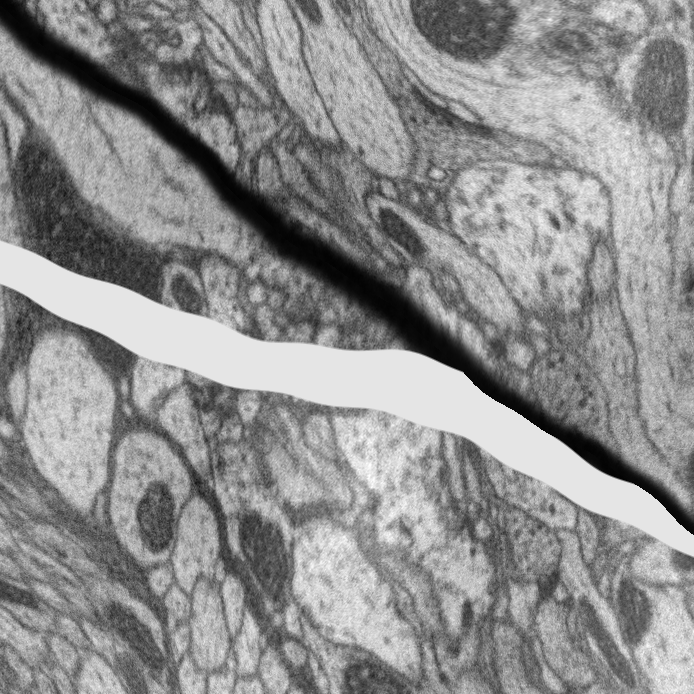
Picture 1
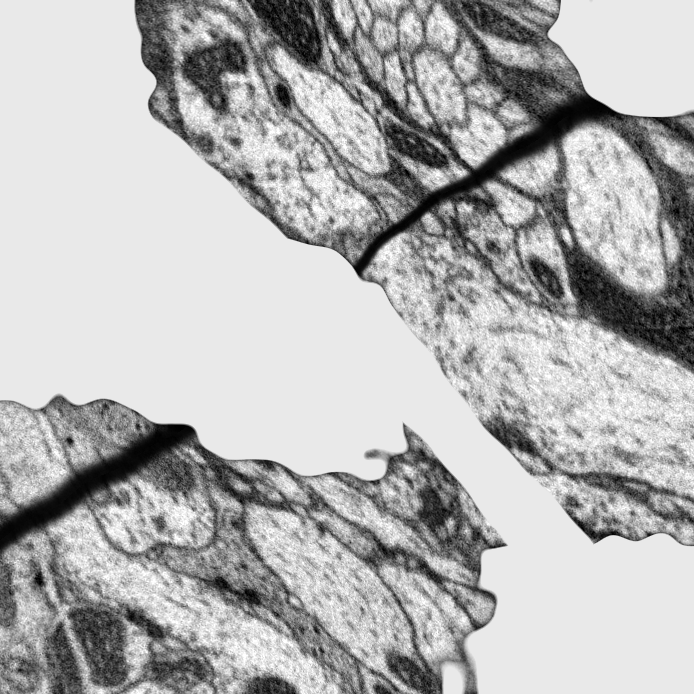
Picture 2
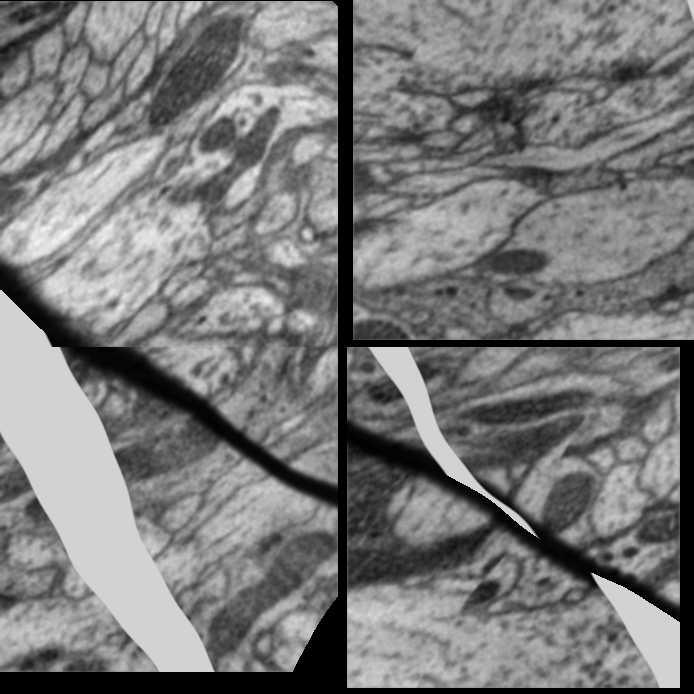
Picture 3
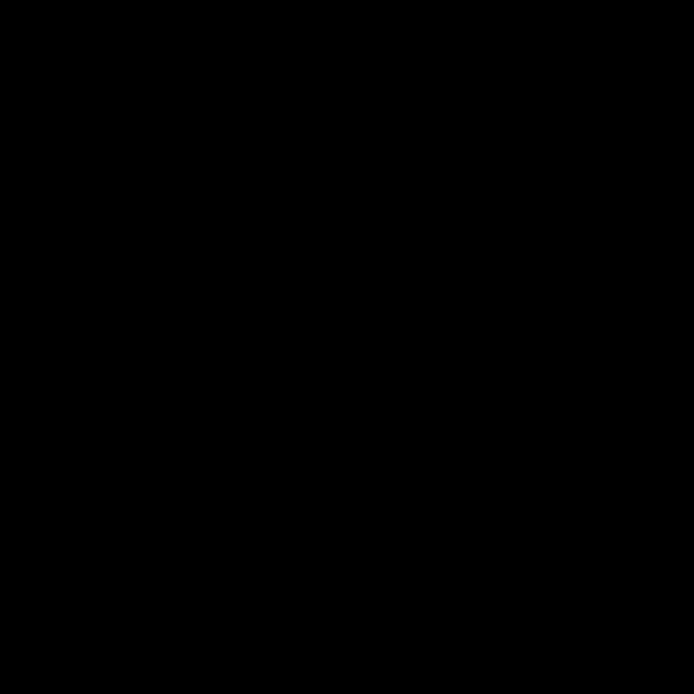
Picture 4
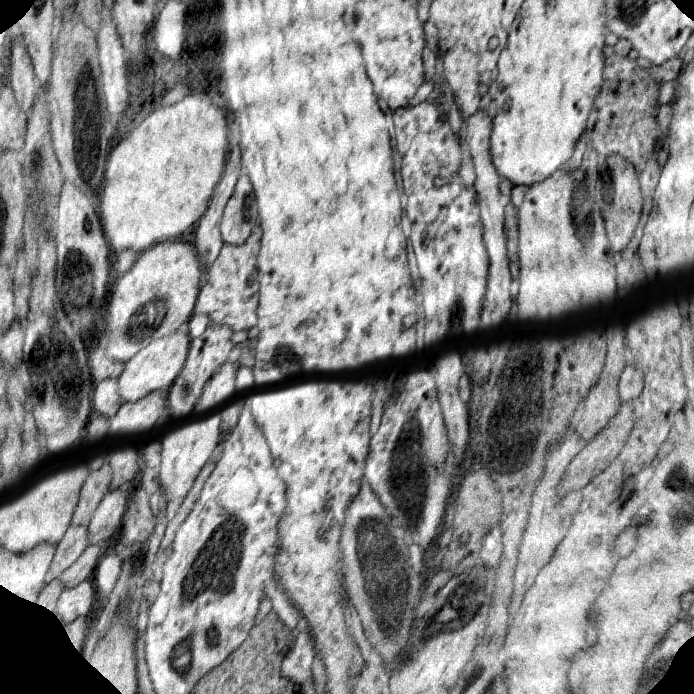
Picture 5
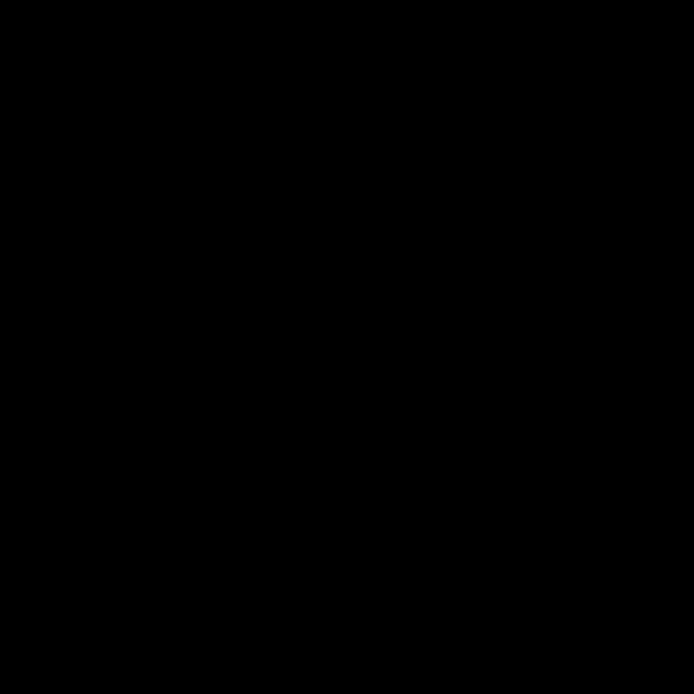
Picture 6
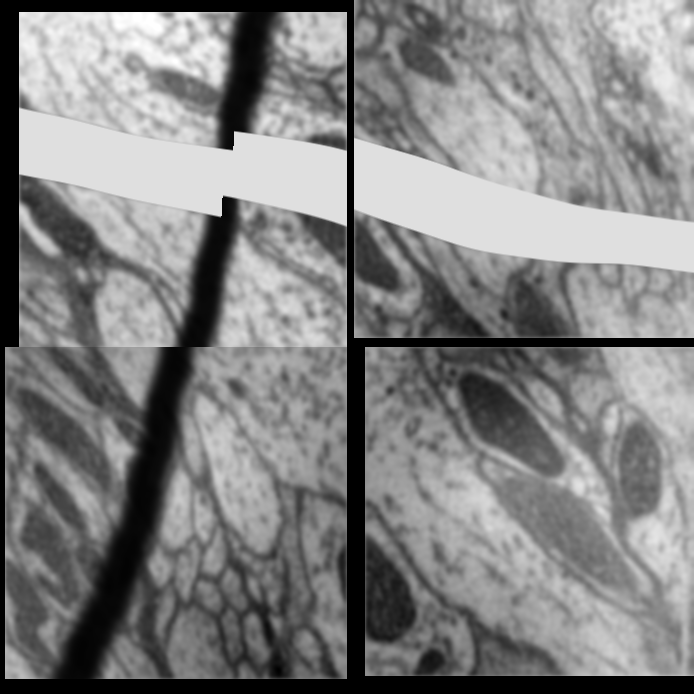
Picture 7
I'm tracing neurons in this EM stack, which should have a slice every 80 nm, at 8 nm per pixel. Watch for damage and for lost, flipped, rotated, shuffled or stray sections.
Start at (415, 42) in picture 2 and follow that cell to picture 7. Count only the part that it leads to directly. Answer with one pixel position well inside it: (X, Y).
(188, 568)

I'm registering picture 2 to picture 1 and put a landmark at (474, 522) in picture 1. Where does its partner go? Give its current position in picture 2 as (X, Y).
(242, 181)

